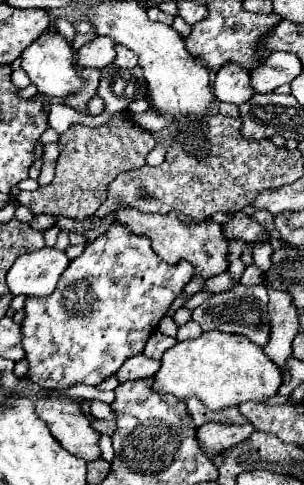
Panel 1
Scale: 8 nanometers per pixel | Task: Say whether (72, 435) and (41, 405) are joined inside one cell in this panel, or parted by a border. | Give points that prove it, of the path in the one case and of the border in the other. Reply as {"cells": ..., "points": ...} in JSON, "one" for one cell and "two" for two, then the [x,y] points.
{"cells":"one","points":[[62,425]]}

